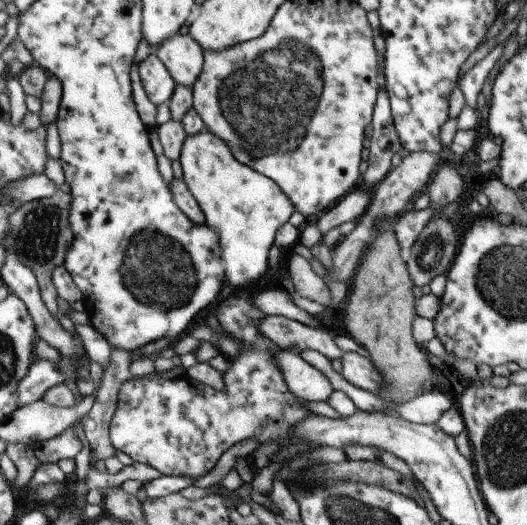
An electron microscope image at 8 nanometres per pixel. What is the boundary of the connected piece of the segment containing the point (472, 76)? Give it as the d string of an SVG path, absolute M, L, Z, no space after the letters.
M502 43L497 45L493 50L488 52L485 58L482 58L482 60L474 64L474 66L460 77L459 89L464 96L466 106L475 109L476 98L478 98L478 94L480 94L480 90L482 90L482 84L484 84L490 68L494 66L498 57L501 56L502 49Z

